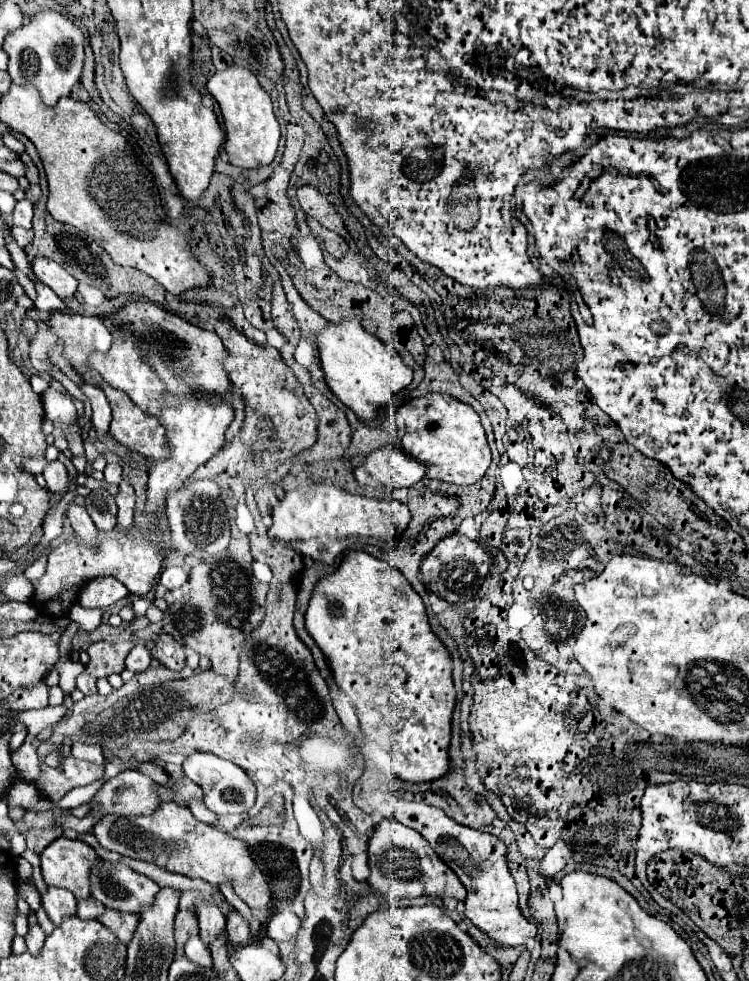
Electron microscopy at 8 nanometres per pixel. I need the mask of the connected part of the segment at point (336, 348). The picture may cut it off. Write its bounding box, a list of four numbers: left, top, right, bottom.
[317,315,413,421]

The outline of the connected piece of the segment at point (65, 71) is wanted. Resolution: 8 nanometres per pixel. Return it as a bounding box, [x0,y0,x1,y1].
[3,11,85,107]

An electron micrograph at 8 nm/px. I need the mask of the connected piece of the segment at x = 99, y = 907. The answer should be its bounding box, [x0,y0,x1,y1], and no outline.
[77,897,105,919]

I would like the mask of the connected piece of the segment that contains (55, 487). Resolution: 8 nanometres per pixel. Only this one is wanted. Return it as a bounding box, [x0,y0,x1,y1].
[43,461,69,493]

